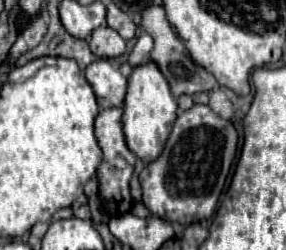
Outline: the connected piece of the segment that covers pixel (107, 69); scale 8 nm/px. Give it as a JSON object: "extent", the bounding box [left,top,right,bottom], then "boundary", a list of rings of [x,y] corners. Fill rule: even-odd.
{"extent":[87,60,133,108],"boundary":[[[95,60],[87,66],[87,82],[91,84],[97,104],[101,108],[121,108],[125,89],[133,68],[128,62],[119,64],[113,60]],[[124,67],[124,74],[121,74]]]}

